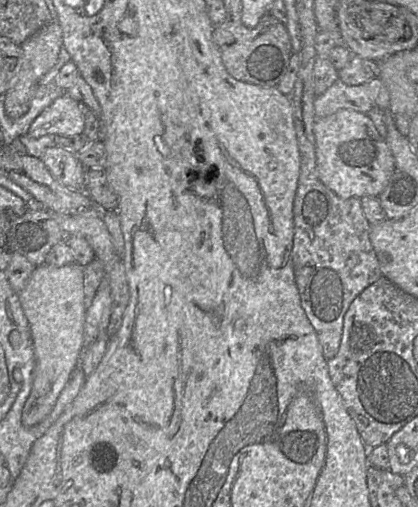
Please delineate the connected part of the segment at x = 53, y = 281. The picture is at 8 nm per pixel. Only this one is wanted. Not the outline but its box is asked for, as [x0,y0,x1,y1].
[19,263,87,427]

